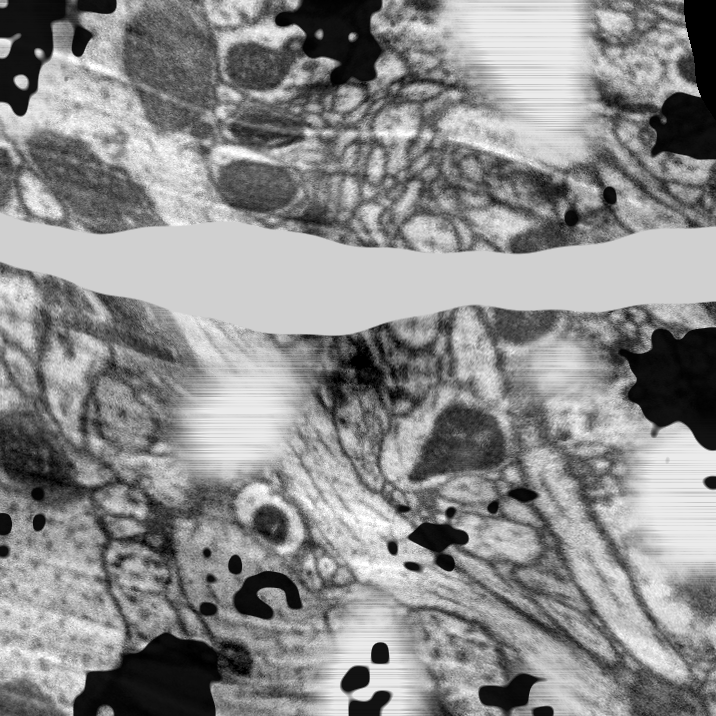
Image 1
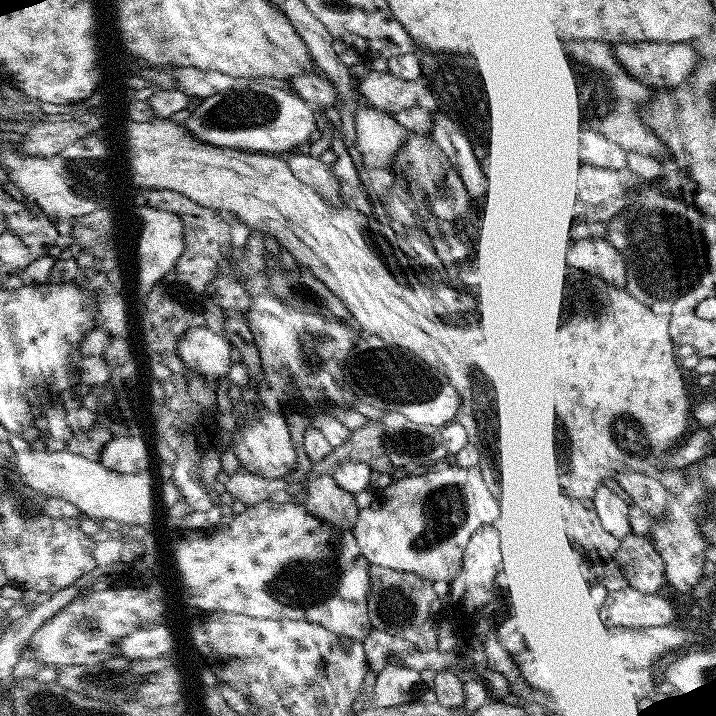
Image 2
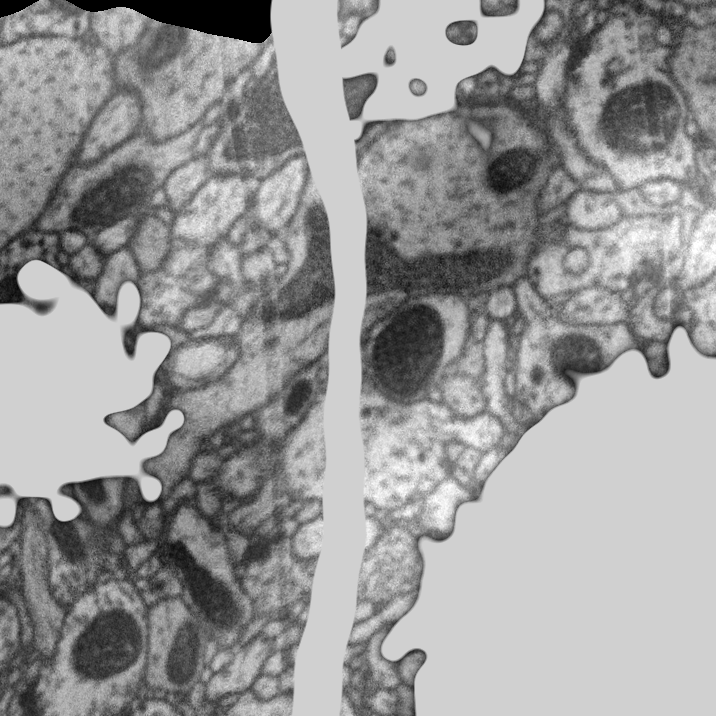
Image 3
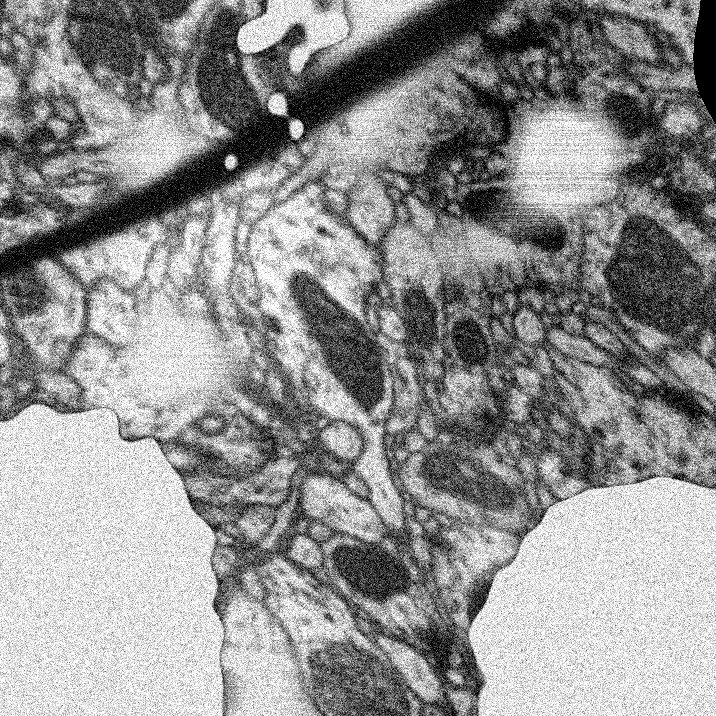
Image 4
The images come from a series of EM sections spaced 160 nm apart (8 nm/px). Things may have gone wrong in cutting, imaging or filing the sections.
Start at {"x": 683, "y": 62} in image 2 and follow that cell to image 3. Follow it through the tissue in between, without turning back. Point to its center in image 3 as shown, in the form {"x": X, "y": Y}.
{"x": 118, "y": 121}

